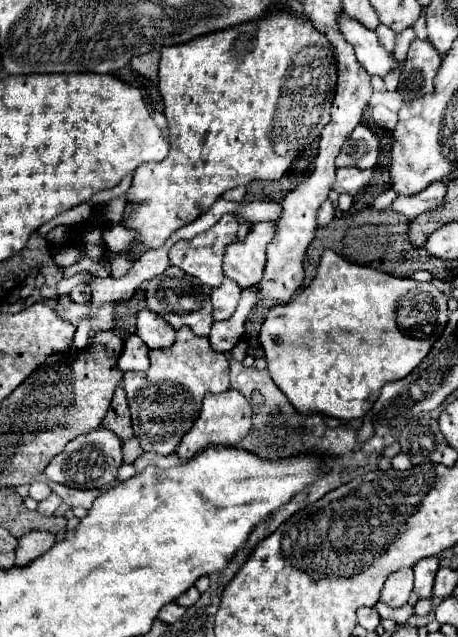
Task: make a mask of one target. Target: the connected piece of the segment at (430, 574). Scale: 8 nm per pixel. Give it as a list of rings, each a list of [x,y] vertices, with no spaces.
[[[434,556],[430,560],[418,560],[418,564],[414,564],[414,592],[420,598],[430,598],[432,596],[432,584],[434,584],[434,576],[438,572],[440,560]]]

